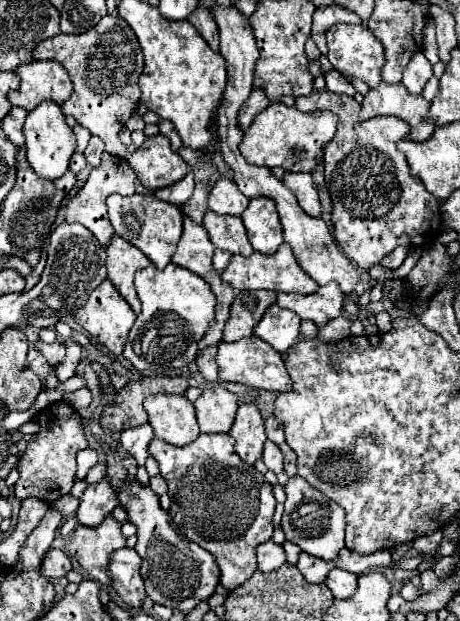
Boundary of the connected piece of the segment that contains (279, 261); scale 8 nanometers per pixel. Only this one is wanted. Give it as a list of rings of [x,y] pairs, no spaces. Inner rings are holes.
[[[282,243],[274,255],[264,255],[264,253],[258,253],[258,251],[254,251],[250,257],[232,255],[230,265],[222,273],[222,279],[238,291],[242,291],[242,289],[272,289],[276,293],[315,293],[320,287],[296,263],[288,243]]]

